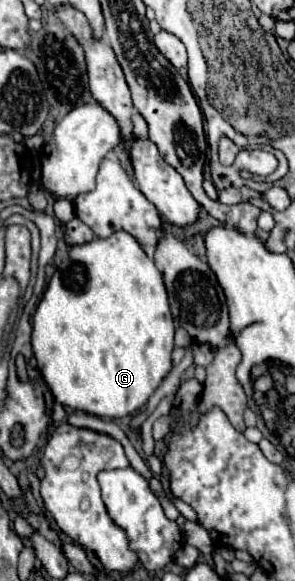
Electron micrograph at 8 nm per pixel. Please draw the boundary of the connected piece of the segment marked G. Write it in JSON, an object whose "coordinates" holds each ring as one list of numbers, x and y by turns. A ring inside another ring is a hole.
{"coordinates":[[120,230,120,232,112,234,110,238,104,238,104,240,96,238,88,244,70,248,70,268,68,268,68,272,66,270,56,270,56,274,52,276,36,312,34,312,34,318,32,318,32,348,34,348,34,356,38,360,38,368,44,376,44,380,46,380,46,384,50,386,56,402,60,402,62,406,68,406,68,408,74,408,74,410,84,410,86,414,100,416,100,418,124,418,124,416,130,416,130,414,138,412,148,402,148,398,156,392,160,382,172,370,174,318,170,316,170,304,168,304,168,294,166,294,166,288,164,288,162,274,158,272,154,262,146,256,146,252,142,250,142,246,136,242,134,236]]}

